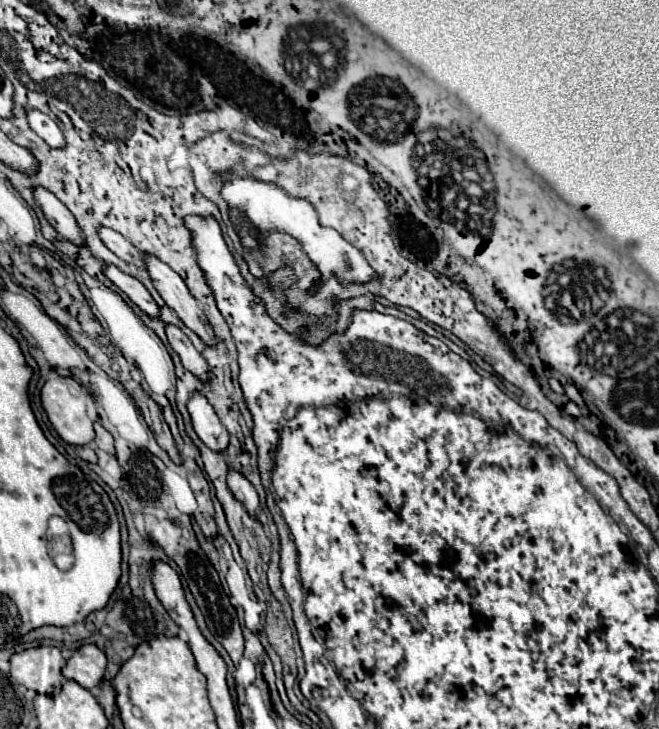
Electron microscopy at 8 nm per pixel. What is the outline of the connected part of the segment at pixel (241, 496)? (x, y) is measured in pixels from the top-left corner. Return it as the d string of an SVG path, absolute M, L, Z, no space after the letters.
M228 469L226 481L228 481L228 487L230 487L232 495L240 503L244 503L244 507L250 511L250 515L256 515L256 511L258 511L258 493L256 493L254 485L246 477L242 477L242 473L238 473L236 469Z

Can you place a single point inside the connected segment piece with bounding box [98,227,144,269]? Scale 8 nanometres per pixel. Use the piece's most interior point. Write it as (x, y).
(114, 241)

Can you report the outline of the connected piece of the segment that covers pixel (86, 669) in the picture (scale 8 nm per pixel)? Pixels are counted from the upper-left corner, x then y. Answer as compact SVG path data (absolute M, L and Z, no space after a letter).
M82 645L68 659L66 667L62 669L62 675L66 679L76 681L84 689L92 689L102 681L104 671L106 671L106 655L96 645Z

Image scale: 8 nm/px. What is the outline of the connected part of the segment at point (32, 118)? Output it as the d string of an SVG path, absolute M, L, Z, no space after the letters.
M30 109L26 111L26 119L28 119L28 125L30 129L42 137L50 147L64 147L64 135L60 131L60 127L42 111L36 111L36 109Z

